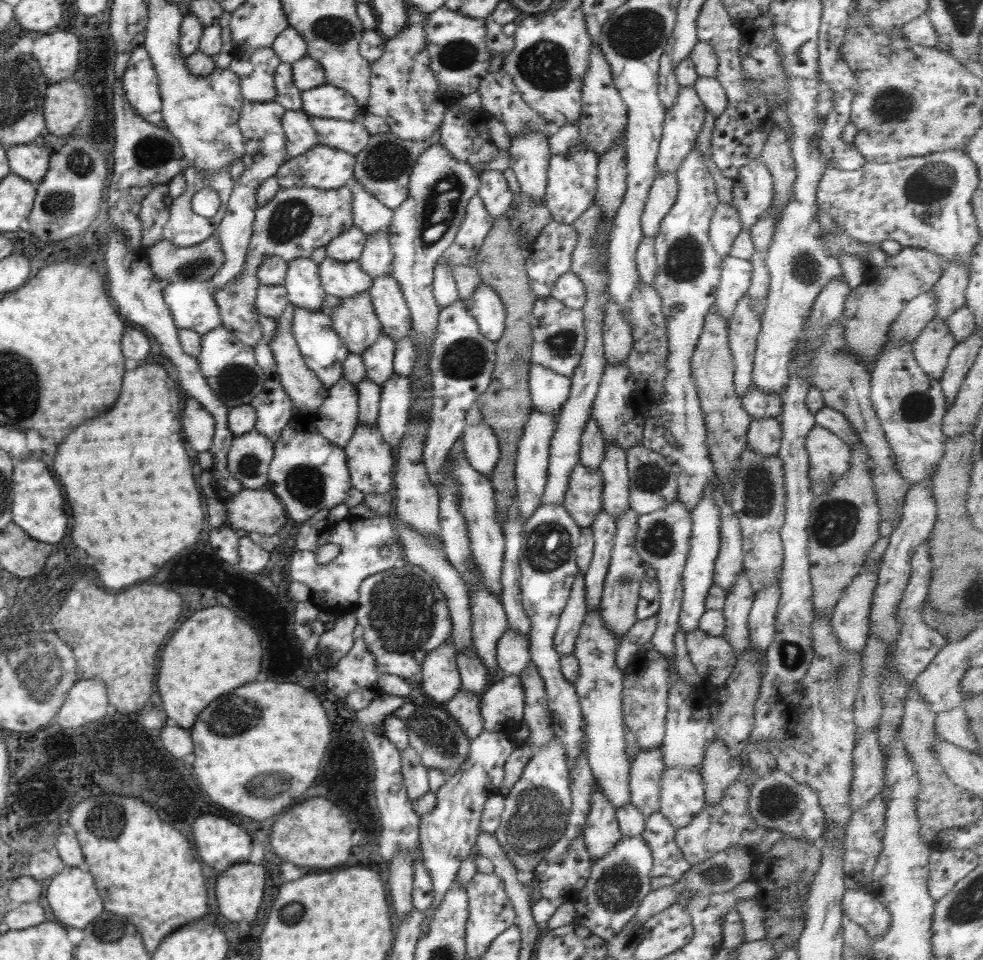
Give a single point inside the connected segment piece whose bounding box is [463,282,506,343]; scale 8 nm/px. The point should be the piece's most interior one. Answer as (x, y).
(488, 310)

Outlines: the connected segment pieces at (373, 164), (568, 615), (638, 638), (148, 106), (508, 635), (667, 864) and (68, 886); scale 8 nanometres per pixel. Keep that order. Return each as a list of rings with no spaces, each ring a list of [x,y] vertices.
[[[388,131],[384,134],[371,135],[364,150],[355,156],[354,178],[374,198],[384,206],[394,210],[406,200],[408,196],[409,176],[418,157],[433,143],[439,142],[440,131],[433,134],[433,139],[426,141],[402,140]]]
[[[581,570],[572,584],[571,594],[564,610],[560,613],[559,623],[554,635],[554,650],[561,656],[573,654],[575,642],[587,615],[586,582]]]
[[[656,616],[637,620],[630,630],[621,638],[617,651],[615,652],[616,668],[624,672],[639,650],[647,643],[651,642],[652,635],[656,630],[658,619]]]
[[[140,45],[131,54],[123,74],[125,99],[140,118],[165,128],[161,114],[162,97],[159,80],[150,60],[148,51]]]
[[[509,626],[497,642],[496,656],[502,675],[520,675],[531,661],[527,636]]]
[[[660,811],[646,818],[641,835],[653,856],[652,877],[670,876],[675,881],[682,880],[690,870],[691,864],[675,843],[676,831]]]
[[[66,867],[52,877],[46,894],[50,910],[65,928],[84,930],[105,910],[94,877],[80,868]]]

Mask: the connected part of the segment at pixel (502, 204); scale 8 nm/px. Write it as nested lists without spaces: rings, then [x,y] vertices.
[[[485,169],[480,172],[477,195],[483,200],[486,210],[496,217],[506,215],[512,202],[512,191],[506,177],[500,171]]]

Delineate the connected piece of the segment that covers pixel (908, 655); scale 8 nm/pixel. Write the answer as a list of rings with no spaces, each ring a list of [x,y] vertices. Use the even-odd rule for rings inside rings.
[[[928,541],[921,542],[911,556],[911,575],[909,578],[904,599],[897,608],[898,620],[901,622],[900,636],[897,640],[894,654],[897,675],[909,686],[914,679],[932,662],[932,659],[947,645],[944,634],[932,630],[921,615],[921,608],[929,603],[928,592],[930,590],[930,570],[932,570],[932,559],[928,553]]]

